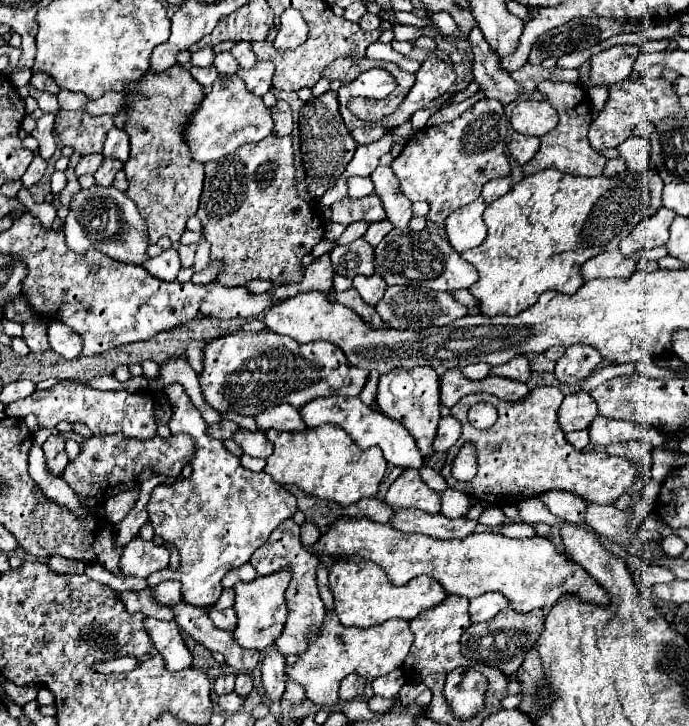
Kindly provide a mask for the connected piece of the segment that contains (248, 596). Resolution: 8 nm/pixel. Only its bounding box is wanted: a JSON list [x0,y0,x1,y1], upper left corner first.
[233,569,291,651]

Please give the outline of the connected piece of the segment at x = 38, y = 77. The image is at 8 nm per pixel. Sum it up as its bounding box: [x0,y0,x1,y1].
[29,73,59,95]

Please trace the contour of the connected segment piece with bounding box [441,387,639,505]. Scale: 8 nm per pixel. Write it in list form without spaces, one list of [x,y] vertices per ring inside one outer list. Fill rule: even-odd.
[[[537,387],[525,399],[515,403],[507,403],[485,393],[471,393],[471,397],[463,397],[457,405],[453,405],[451,411],[453,417],[461,421],[463,433],[447,453],[447,463],[441,471],[445,481],[453,489],[463,491],[479,501],[491,501],[491,495],[497,495],[499,501],[517,503],[529,497],[537,497],[539,493],[551,489],[563,489],[591,503],[613,503],[619,495],[627,493],[629,487],[635,483],[639,467],[623,457],[613,457],[601,451],[583,453],[569,445],[565,433],[557,423],[557,411],[563,403],[563,397],[565,395],[557,387]],[[479,401],[491,403],[499,413],[497,423],[485,431],[475,429],[467,421],[469,407],[473,407]],[[465,443],[473,443],[477,449],[477,475],[467,483],[459,483],[451,475],[451,465]]]

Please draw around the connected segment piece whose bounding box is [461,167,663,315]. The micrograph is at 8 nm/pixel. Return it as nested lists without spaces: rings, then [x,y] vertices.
[[[647,167],[645,173],[633,173],[625,169],[613,177],[581,177],[567,175],[557,169],[545,169],[523,177],[505,197],[487,207],[483,215],[487,225],[487,239],[479,247],[461,253],[461,257],[479,271],[479,281],[469,291],[479,301],[481,313],[517,315],[533,305],[547,289],[573,295],[583,285],[579,273],[581,265],[607,249],[617,249],[619,241],[625,239],[637,223],[661,209],[661,193],[663,181],[651,167]]]

